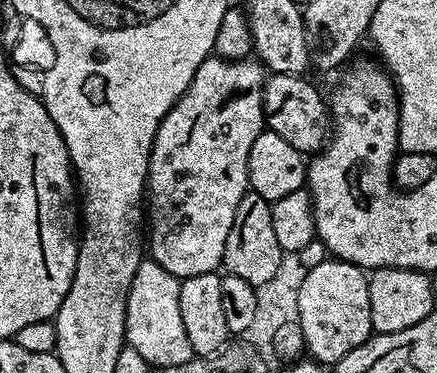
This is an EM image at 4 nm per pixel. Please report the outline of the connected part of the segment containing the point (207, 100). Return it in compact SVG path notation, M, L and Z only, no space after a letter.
M208 57L195 71L189 89L171 106L157 129L145 188L145 219L148 224L151 222L149 257L180 281L220 270L225 241L229 229L233 229L233 213L237 213L237 204L249 190L249 149L253 149L253 141L265 130L264 82L265 68L254 58L229 61Z

